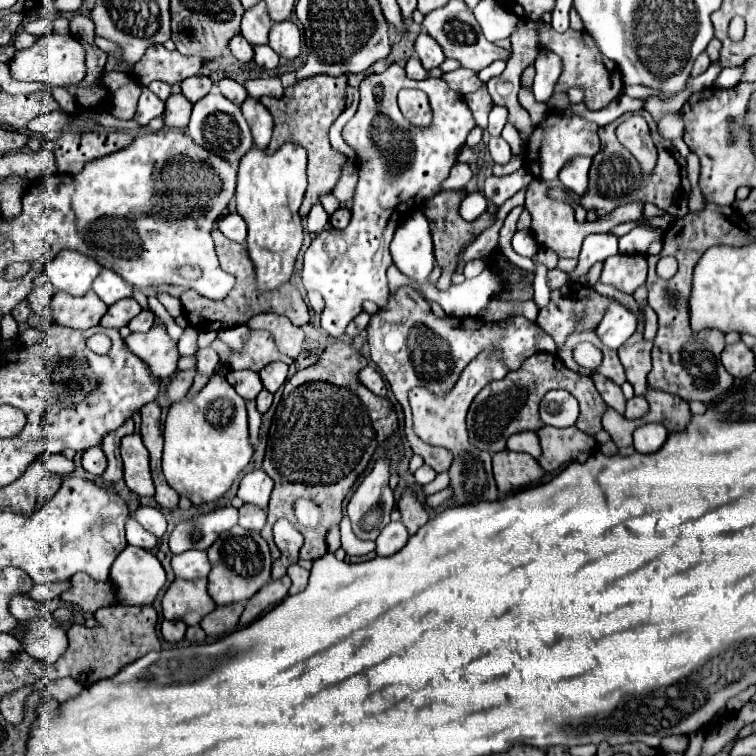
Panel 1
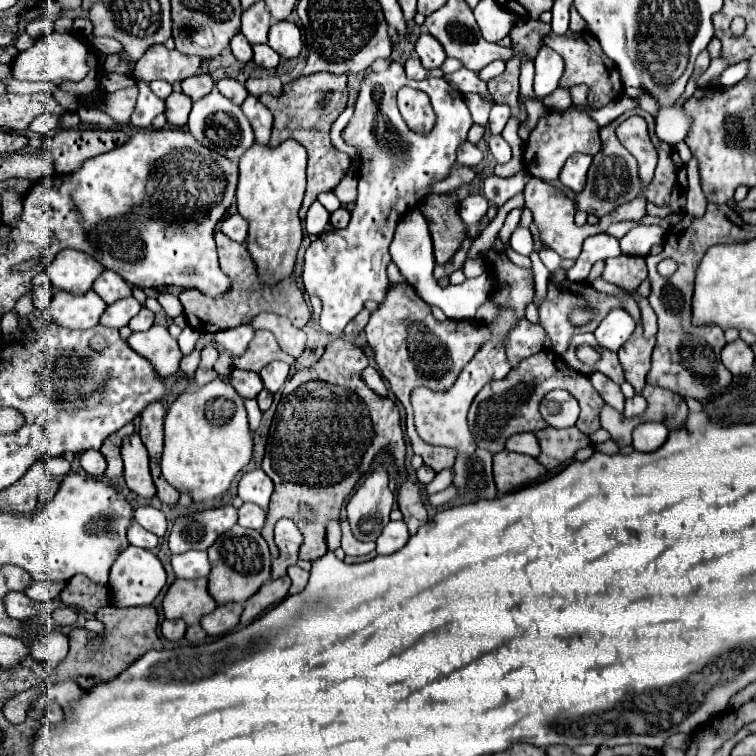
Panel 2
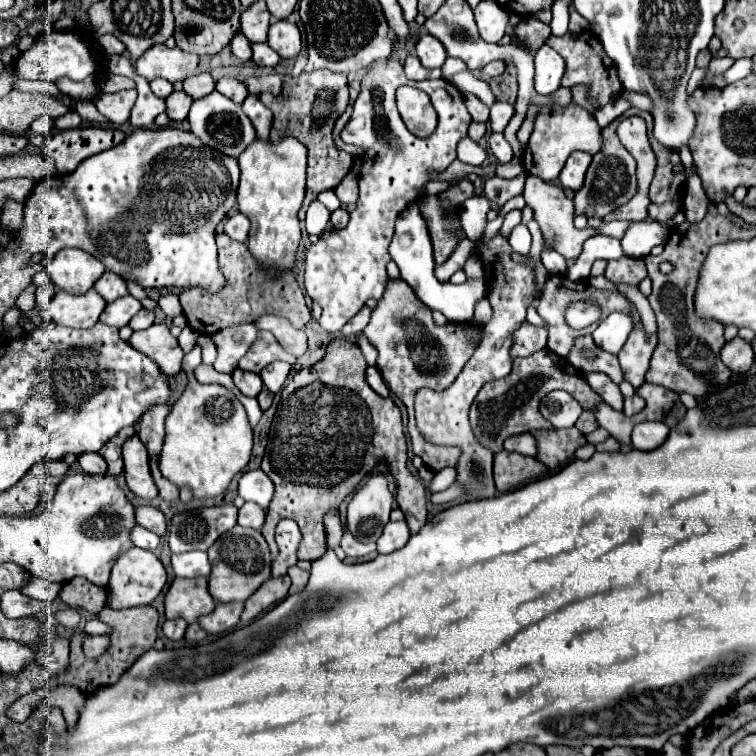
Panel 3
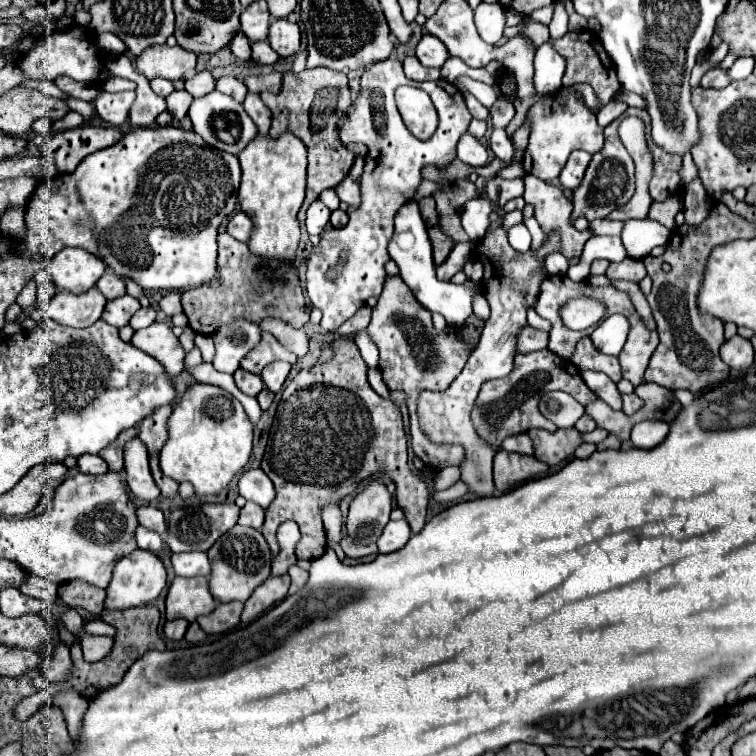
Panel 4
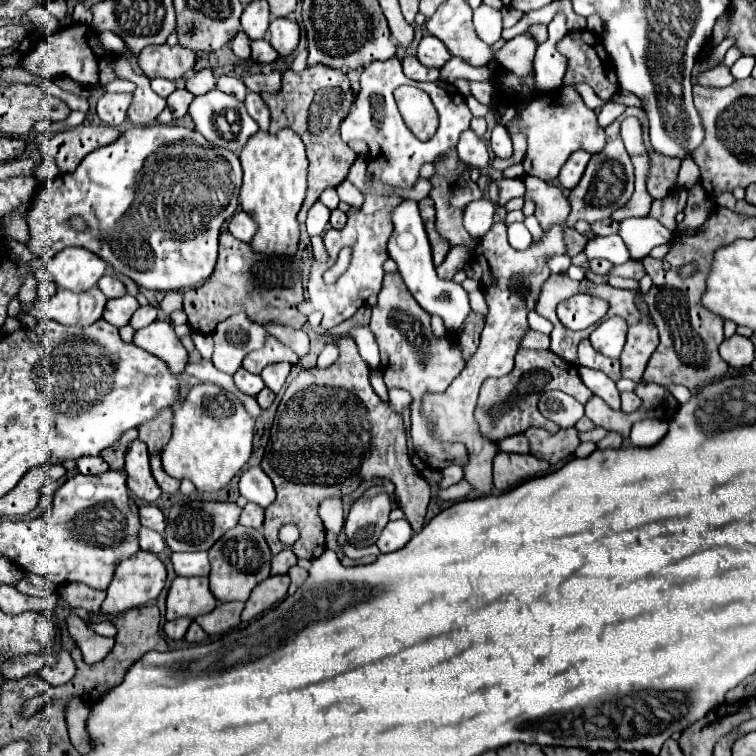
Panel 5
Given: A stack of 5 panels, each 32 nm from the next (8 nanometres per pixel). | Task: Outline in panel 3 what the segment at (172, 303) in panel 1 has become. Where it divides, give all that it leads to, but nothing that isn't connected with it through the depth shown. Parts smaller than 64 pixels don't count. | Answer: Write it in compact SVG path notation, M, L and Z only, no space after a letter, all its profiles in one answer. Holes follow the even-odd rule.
M168 292L168 294L162 294L160 300L158 300L158 306L162 308L162 312L168 316L168 318L174 318L178 314L182 314L182 306L180 306L180 300L176 294Z

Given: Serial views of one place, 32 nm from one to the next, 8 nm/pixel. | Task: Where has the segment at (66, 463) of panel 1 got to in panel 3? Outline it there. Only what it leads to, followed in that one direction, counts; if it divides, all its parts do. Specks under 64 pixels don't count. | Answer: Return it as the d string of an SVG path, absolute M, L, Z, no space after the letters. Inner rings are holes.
M50 460L50 462L46 462L46 470L50 476L58 478L58 476L64 476L68 472L68 464L64 460Z

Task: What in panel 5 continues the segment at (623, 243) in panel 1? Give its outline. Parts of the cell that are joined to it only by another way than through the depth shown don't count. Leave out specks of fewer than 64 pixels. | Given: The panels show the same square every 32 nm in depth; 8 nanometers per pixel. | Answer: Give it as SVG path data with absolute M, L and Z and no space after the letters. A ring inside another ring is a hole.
M626 218L620 222L620 238L634 260L644 260L654 246L668 244L670 232L656 218Z

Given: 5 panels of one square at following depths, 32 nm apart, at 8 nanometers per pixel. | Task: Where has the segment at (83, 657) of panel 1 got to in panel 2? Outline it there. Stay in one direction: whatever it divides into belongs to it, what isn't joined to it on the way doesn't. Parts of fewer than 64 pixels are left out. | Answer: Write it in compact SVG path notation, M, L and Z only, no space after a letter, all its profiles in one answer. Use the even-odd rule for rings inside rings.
M104 606L96 612L96 618L106 626L104 634L104 646L96 654L86 652L86 640L94 638L92 632L86 632L84 628L74 628L72 630L72 650L68 652L66 660L56 672L56 682L70 680L70 656L72 656L72 682L76 682L84 692L92 690L98 682L110 682L118 678L134 660L138 660L142 654L148 650L162 650L162 642L158 638L158 614L152 606L138 606L138 608L114 608L114 606Z

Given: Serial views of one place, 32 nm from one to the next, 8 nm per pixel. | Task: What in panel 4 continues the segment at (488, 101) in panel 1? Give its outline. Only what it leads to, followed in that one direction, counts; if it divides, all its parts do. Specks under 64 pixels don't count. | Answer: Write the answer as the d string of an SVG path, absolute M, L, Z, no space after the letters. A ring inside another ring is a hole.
M464 94L466 106L470 110L472 116L479 120L486 120L489 116L489 109L482 105L472 94Z

